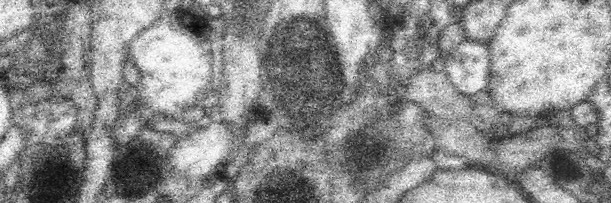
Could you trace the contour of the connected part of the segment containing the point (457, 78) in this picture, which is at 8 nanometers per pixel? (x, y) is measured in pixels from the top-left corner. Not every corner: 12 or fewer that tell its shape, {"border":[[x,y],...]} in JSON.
{"border":[[461,42],[445,58],[445,74],[463,96],[487,88],[485,44]]}

